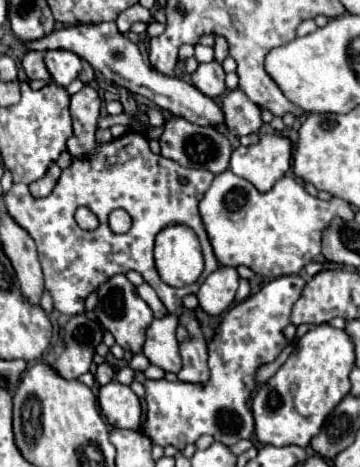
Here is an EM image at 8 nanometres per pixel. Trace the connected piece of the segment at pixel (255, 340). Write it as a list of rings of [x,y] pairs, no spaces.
[[[281,276],[263,286],[257,294],[249,296],[247,300],[235,304],[231,310],[225,312],[225,318],[219,326],[219,332],[209,344],[209,368],[211,378],[205,384],[185,384],[185,382],[167,382],[167,380],[145,380],[145,392],[147,392],[147,424],[145,434],[161,446],[175,446],[177,450],[183,450],[187,444],[193,444],[199,436],[211,434],[221,444],[235,444],[239,440],[247,440],[253,434],[253,414],[247,406],[249,394],[255,388],[255,370],[261,364],[273,362],[279,352],[287,346],[287,340],[283,336],[283,328],[291,322],[291,310],[293,304],[301,298],[301,292],[305,288],[307,280],[301,276]]]

